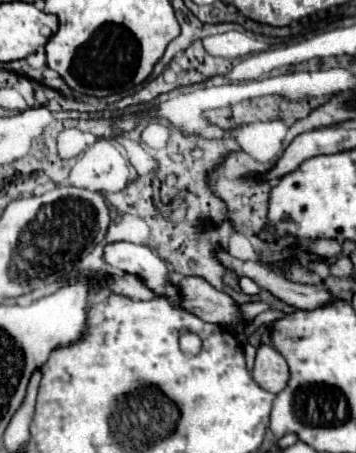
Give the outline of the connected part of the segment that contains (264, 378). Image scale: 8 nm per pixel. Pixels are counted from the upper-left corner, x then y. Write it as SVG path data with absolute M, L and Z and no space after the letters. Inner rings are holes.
M270 344L260 346L256 352L252 378L260 384L260 388L272 394L278 394L280 390L284 390L288 382L288 364L284 356Z

